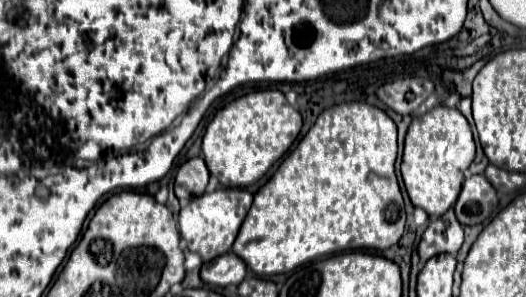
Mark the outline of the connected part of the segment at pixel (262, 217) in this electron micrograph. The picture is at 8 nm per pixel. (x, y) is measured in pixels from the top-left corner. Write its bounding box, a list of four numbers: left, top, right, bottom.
[233,103,405,277]

